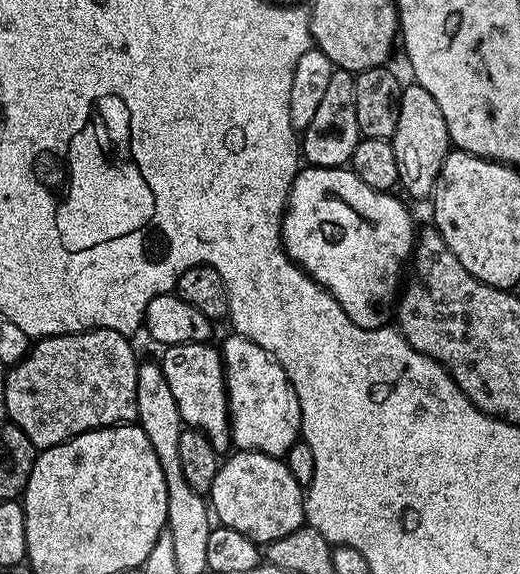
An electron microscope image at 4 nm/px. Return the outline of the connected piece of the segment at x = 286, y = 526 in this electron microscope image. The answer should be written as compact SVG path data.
M253 450L232 452L227 457L221 461L218 476L214 476L210 495L210 510L219 525L242 532L242 536L257 544L273 542L305 525L306 494L298 480L290 476L284 461Z

